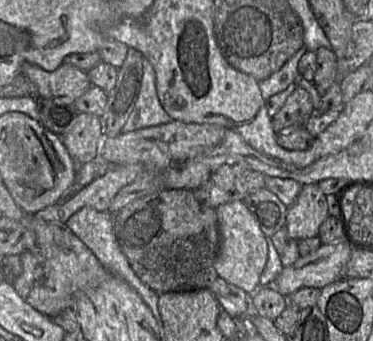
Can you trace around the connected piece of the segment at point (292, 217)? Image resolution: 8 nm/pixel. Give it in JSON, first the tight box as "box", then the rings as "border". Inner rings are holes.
{"box":[285,184,328,240],"border":[[[306,184],[302,186],[294,203],[287,209],[285,227],[289,236],[295,240],[311,238],[318,235],[320,225],[328,216],[327,196],[317,184]]]}

